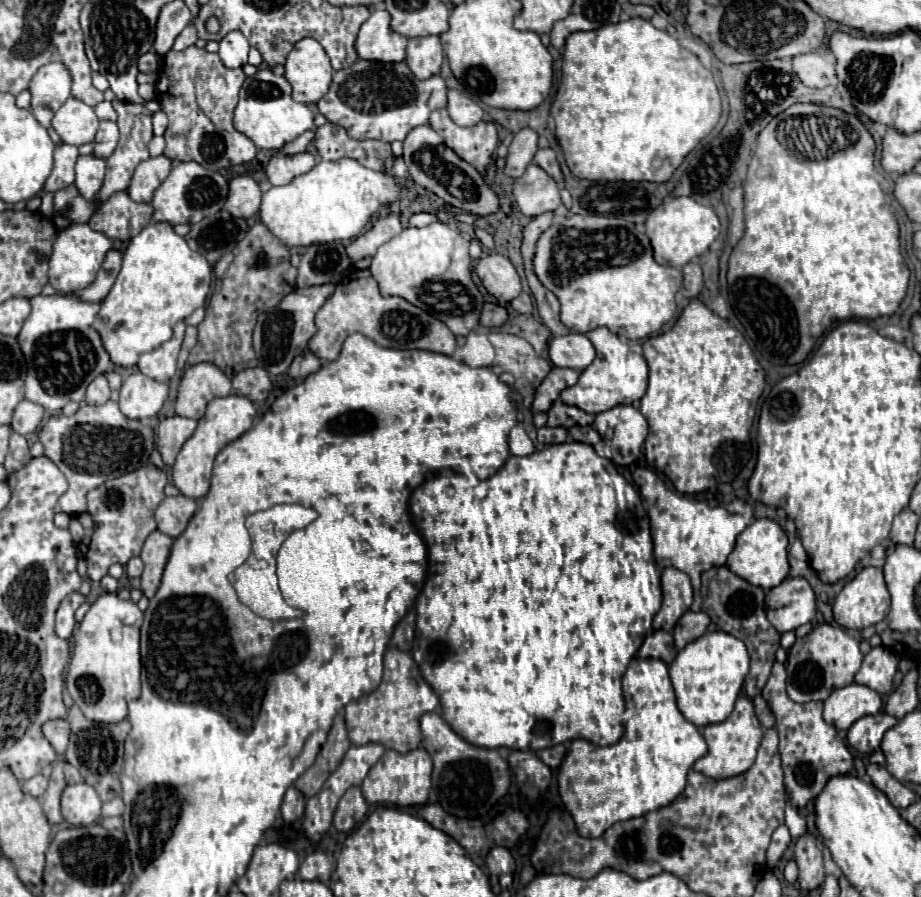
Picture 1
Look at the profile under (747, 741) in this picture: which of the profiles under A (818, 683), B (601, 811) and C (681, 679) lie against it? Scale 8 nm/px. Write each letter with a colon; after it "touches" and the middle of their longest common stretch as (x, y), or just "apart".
A: apart
B: touches (707, 748)
C: touches (727, 717)

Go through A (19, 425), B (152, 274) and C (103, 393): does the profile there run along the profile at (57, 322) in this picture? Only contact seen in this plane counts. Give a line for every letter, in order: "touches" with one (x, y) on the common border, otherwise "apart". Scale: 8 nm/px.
A: touches (34, 402)
B: touches (101, 337)
C: touches (91, 382)

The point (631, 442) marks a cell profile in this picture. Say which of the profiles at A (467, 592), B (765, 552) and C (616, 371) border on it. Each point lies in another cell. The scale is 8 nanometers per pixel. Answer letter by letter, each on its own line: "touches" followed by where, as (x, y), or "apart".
A: touches (613, 462)
B: apart
C: touches (615, 406)

